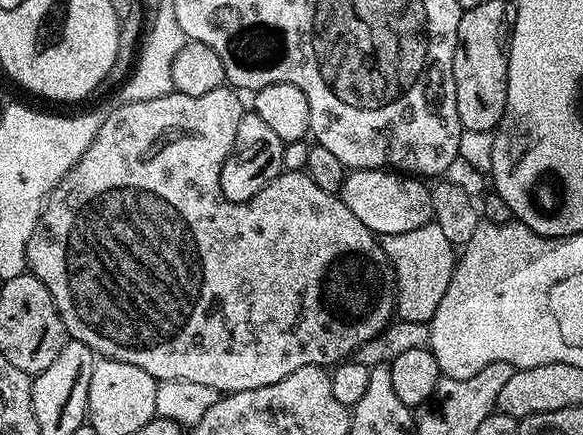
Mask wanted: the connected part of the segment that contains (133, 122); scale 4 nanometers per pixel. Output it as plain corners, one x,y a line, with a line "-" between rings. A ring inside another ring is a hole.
225,85
214,89
210,93
202,93
202,97
190,97
189,95
173,93
162,97
154,97
150,101
121,102
117,111
108,116
106,114
103,116
98,133
94,137
92,144
86,149
86,153
82,153
82,157
72,166
70,173
66,173
64,180
48,196
48,202
44,204
44,212
40,214
40,222
36,224
34,233
28,242
27,270
36,275
38,281
42,281
46,285
46,289
50,289
50,293
54,297
54,305
64,322
65,332
71,338
87,345
97,356
126,361
130,365
138,365
138,369
146,369
146,373
150,373
150,377
154,377
158,381
194,381
195,384
213,386
214,389
221,393
258,389
262,385
274,385
274,381
282,381
282,377
290,377
290,373
294,373
294,369
302,369
302,365
327,368
329,365
335,365
347,360
357,349
366,347
368,342
380,337
388,325
393,322
394,312
397,310
395,271
383,251
381,240
373,235
370,229
366,229
366,225
362,225
362,221
358,221
358,217
354,217
354,213
350,213
350,209
346,209
344,200
340,198
339,194
331,195
326,193
326,189
318,189
318,185
314,185
314,181
310,181
310,177
305,175
303,171
284,171
277,179
270,181
270,185
266,185
266,189
262,189
249,203
231,203
224,196
220,188
220,170
224,164
224,159
234,145
234,133
238,129
238,121
243,117
246,110
245,104
240,104
239,97
241,98
231,86
-
172,287
176,290
177,297
180,298
180,316
176,319
177,335
175,329
172,328

